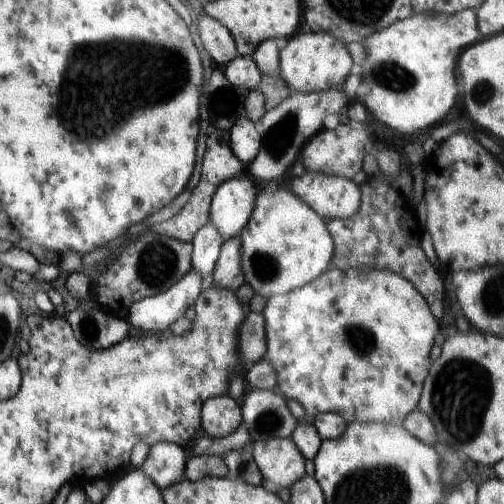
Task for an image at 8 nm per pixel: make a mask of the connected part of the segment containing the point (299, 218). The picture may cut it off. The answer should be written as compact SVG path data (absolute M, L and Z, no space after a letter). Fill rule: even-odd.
M260 188L252 214L240 236L245 282L265 298L303 287L331 268L334 243L326 220L290 190L277 188L272 192Z

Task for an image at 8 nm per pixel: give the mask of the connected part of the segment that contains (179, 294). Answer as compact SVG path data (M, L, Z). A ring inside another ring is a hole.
M190 270L167 291L143 298L126 312L127 321L134 328L140 328L152 336L160 336L194 305L201 293L201 281Z

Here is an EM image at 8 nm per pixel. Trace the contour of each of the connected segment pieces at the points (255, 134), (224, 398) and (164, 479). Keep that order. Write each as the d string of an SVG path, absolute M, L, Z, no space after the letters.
M247 116L236 118L229 130L230 150L234 156L247 167L257 154L261 145L259 130Z
M229 394L209 398L202 405L200 426L209 437L227 437L242 423L240 403Z
M166 441L150 447L140 469L160 489L174 484L184 474L187 458L181 446Z

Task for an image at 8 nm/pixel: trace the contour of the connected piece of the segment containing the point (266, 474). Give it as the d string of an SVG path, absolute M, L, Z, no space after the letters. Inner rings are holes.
M269 438L252 443L252 454L264 479L289 488L306 473L306 459L291 438Z

